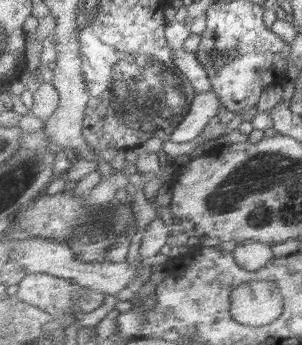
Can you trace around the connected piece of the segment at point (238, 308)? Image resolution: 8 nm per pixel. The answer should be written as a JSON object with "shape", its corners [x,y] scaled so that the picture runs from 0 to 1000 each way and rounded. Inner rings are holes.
{"shape":[[[828,814],[772,841],[765,907],[815,945],[881,945],[940,904],[944,864],[901,814]]]}

